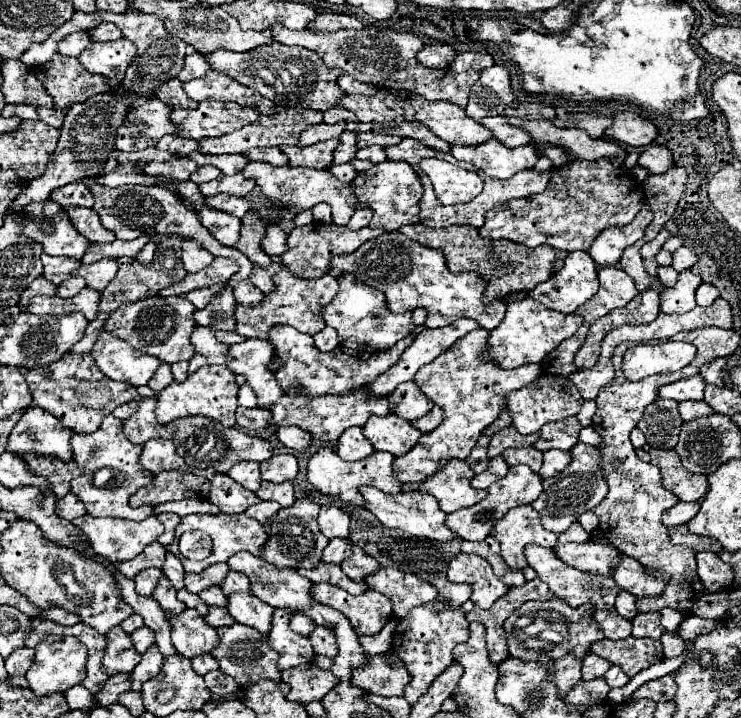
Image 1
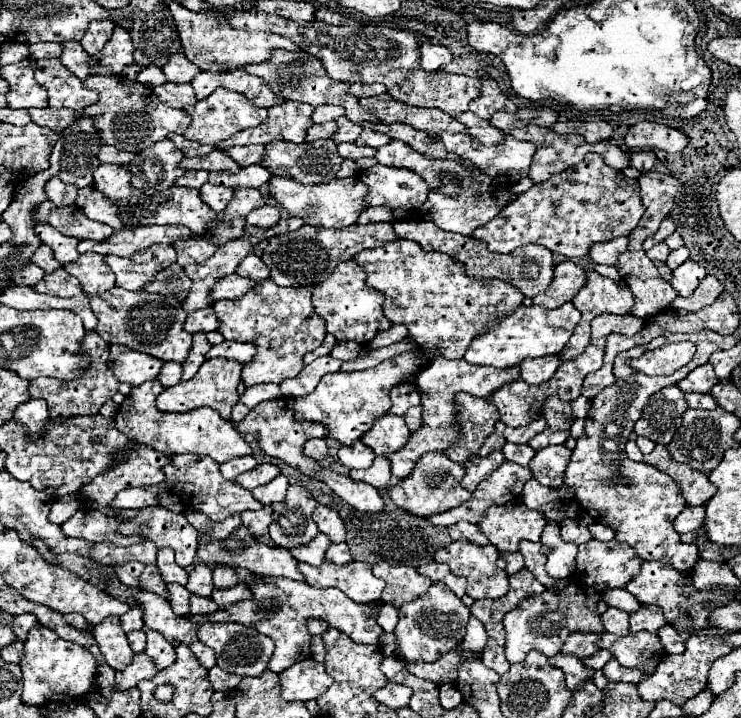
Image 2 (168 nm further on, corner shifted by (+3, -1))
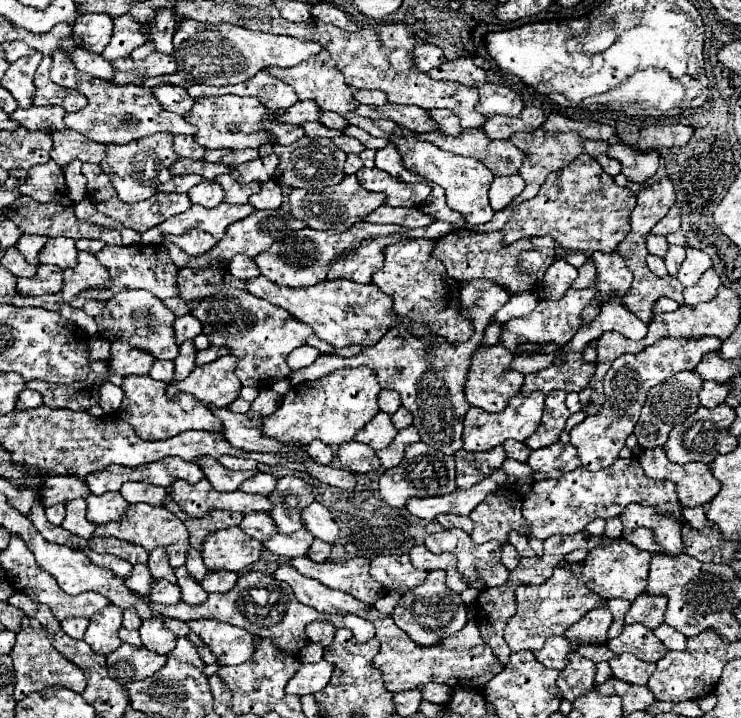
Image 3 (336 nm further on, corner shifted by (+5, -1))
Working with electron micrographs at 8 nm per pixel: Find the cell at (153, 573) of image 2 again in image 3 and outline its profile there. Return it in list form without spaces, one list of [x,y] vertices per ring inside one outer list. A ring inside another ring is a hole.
[[[134,565],[130,577],[126,577],[124,583],[128,583],[128,589],[132,589],[134,593],[148,595],[150,583],[152,583],[152,575],[150,575],[150,571],[148,571],[146,565]]]

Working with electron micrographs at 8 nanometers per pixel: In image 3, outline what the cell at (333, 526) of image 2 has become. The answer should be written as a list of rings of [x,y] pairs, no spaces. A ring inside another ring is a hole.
[[[314,501],[306,509],[302,509],[300,521],[314,537],[318,537],[326,543],[334,543],[338,539],[338,525],[330,517],[330,511],[324,505],[320,505],[318,501]]]

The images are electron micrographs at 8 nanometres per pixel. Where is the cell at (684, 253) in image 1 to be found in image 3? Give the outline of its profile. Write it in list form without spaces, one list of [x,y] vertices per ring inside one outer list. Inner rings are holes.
[[[670,247],[670,249],[668,249],[668,255],[664,257],[664,261],[666,261],[666,269],[668,269],[670,275],[676,275],[676,273],[678,273],[684,257],[686,257],[684,247]]]

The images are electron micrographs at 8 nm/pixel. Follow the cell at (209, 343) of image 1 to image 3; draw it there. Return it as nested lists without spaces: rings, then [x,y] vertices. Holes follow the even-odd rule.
[[[184,341],[184,343],[180,345],[180,353],[178,353],[178,357],[174,359],[174,363],[176,363],[174,379],[176,379],[176,381],[188,377],[190,371],[196,367],[196,365],[194,365],[194,355],[196,355],[194,343],[192,343],[192,341]]]

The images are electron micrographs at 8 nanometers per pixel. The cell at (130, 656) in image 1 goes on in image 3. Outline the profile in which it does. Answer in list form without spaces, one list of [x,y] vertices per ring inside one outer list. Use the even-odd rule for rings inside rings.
[[[116,605],[104,607],[96,617],[90,617],[90,625],[86,629],[84,641],[98,655],[110,655],[114,649],[122,645],[118,637],[118,629],[122,627],[122,609]]]

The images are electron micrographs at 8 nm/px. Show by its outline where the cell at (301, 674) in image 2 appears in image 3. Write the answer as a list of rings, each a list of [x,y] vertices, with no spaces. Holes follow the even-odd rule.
[[[320,659],[318,663],[312,663],[312,665],[304,663],[296,671],[296,675],[288,681],[286,693],[292,693],[292,695],[316,693],[328,685],[332,671],[334,671],[334,665],[324,659]]]

